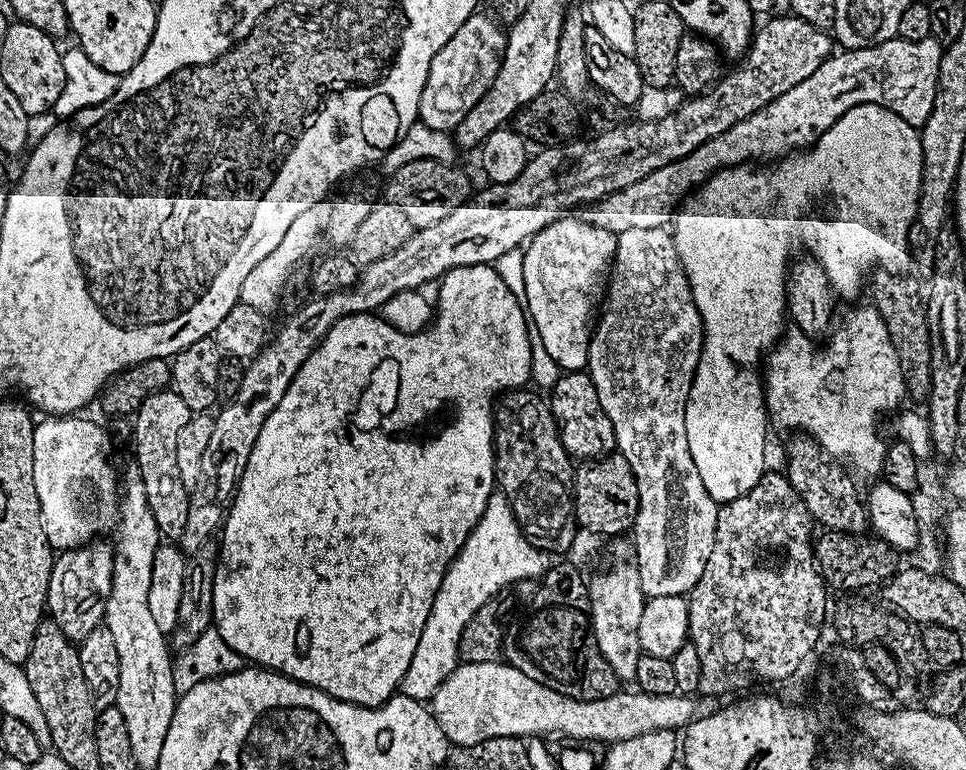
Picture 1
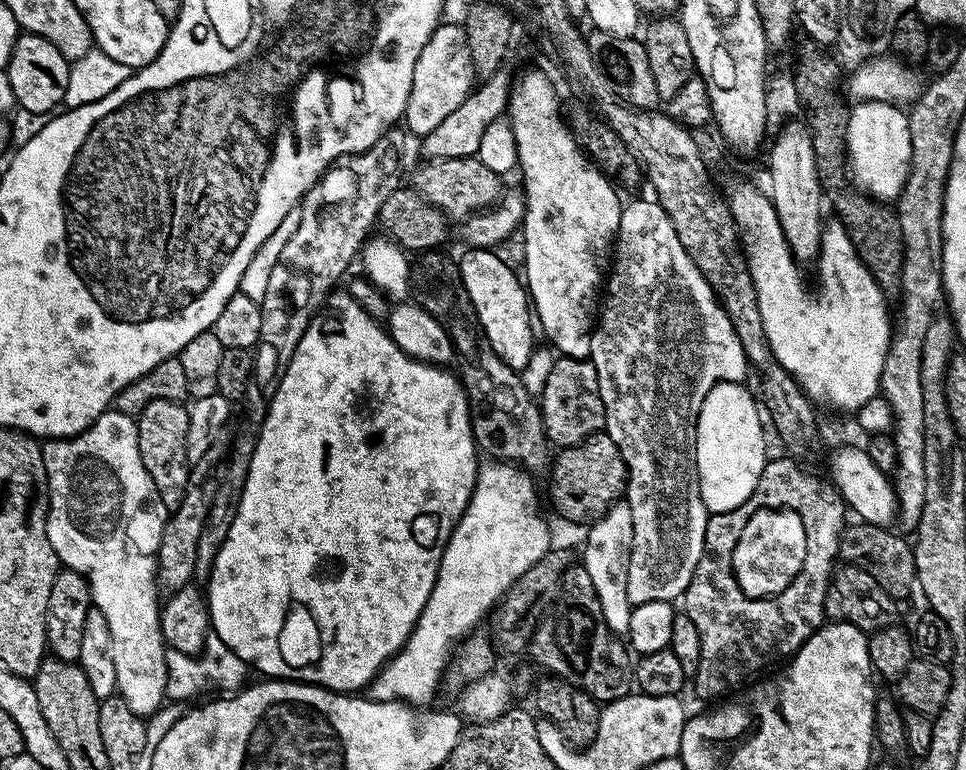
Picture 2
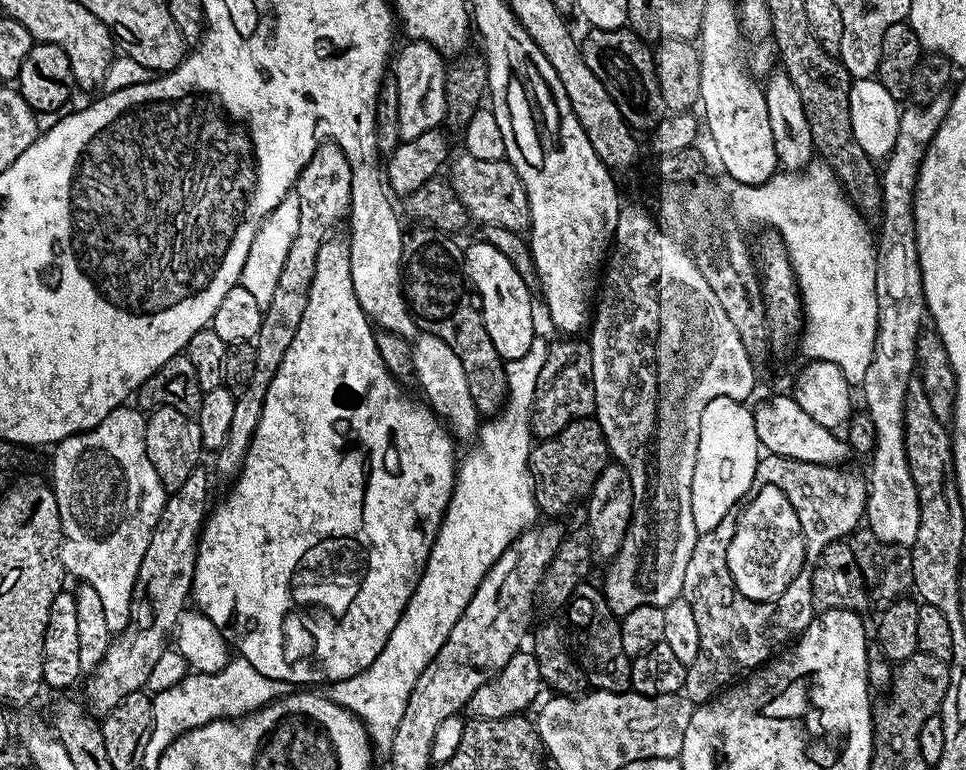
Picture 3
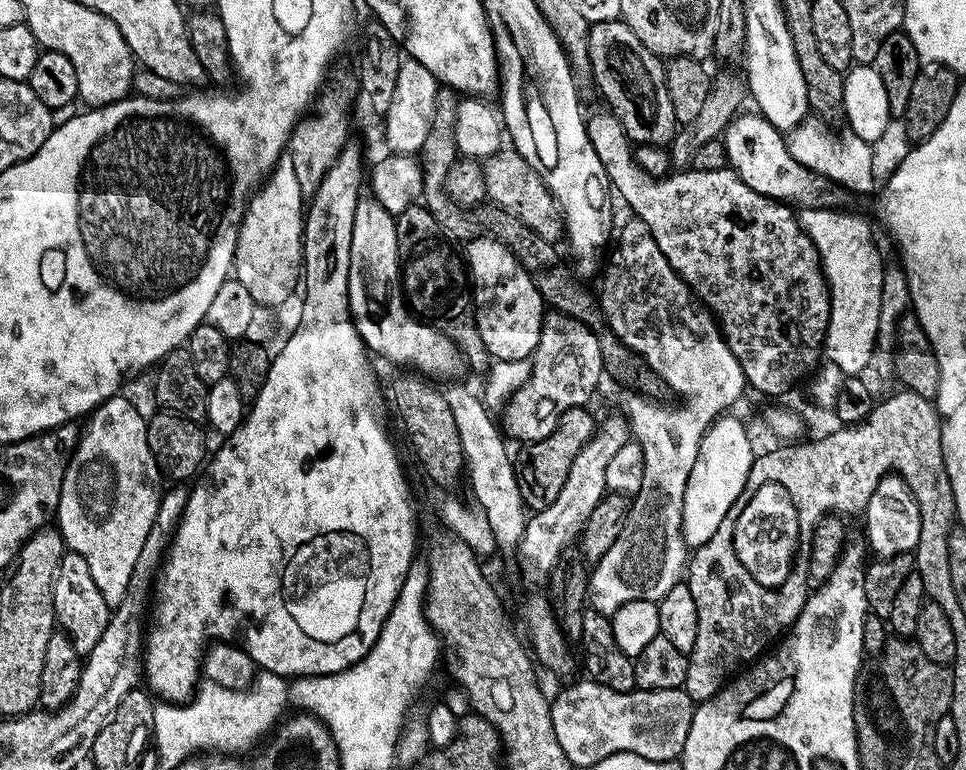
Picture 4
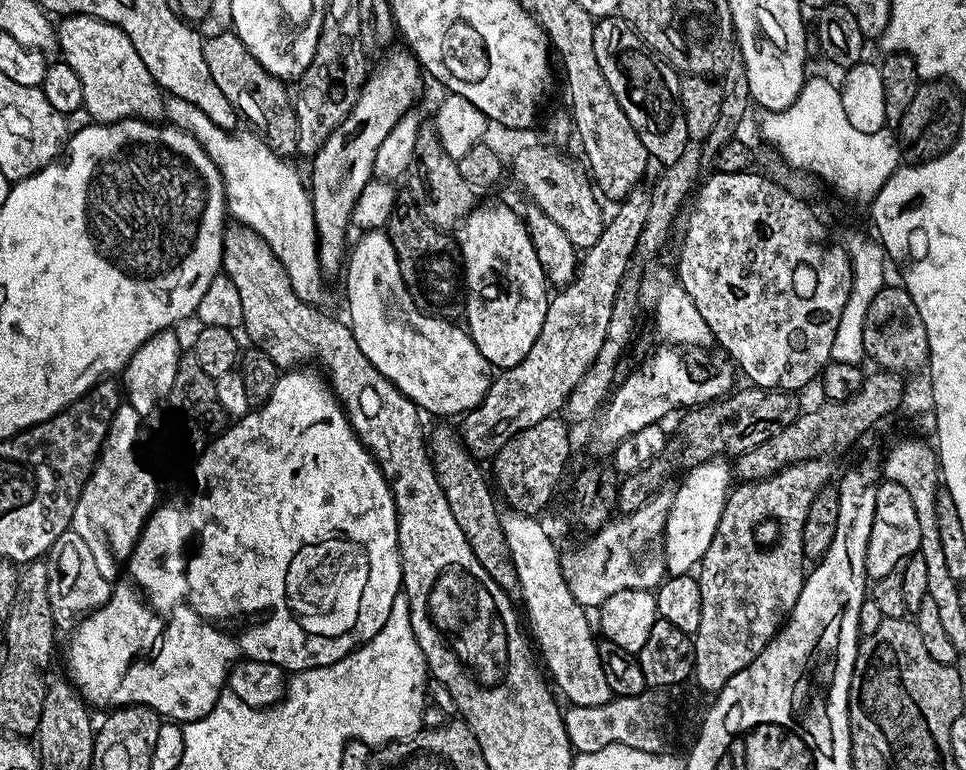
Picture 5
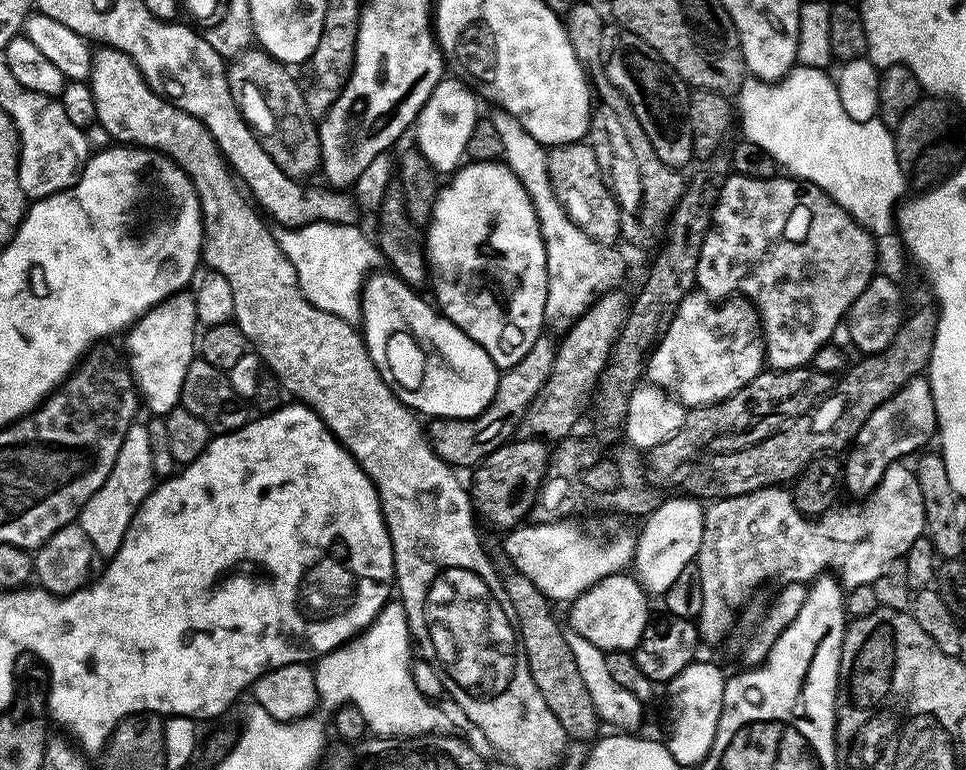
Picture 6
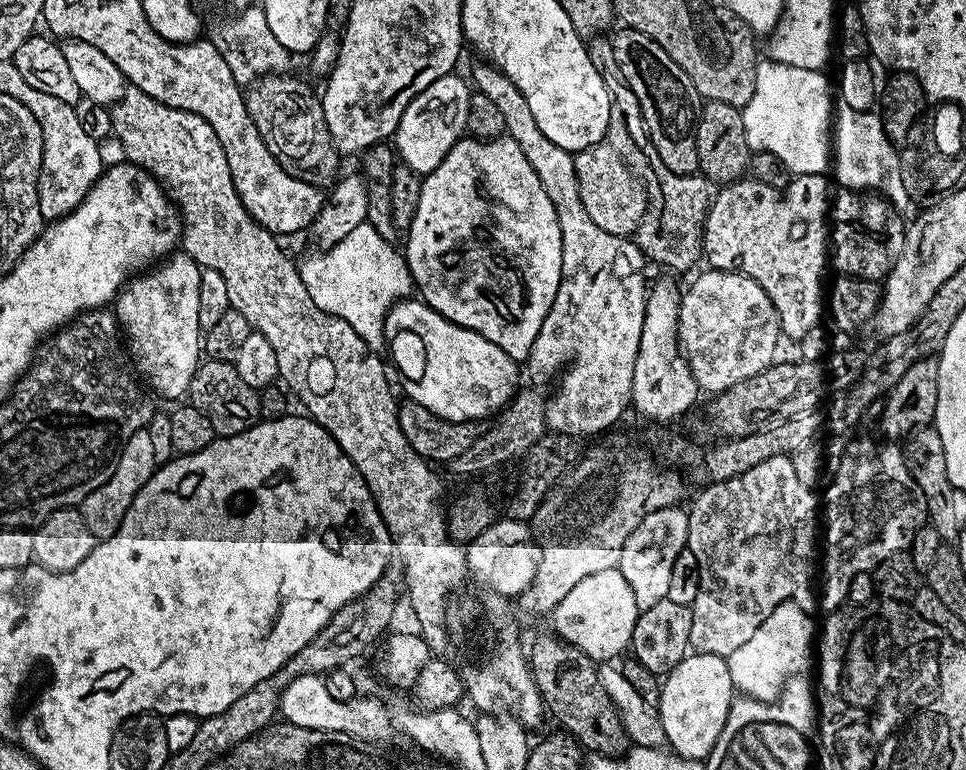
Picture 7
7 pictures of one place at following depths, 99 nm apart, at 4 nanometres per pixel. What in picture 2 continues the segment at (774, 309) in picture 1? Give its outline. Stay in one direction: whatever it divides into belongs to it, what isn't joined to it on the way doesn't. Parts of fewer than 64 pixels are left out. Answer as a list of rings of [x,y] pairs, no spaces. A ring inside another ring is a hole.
[[[878,100],[857,103],[848,113],[848,151],[850,172],[857,189],[881,201],[892,202],[904,189],[912,165],[908,117],[895,104]],[[740,382],[714,385],[706,394],[696,419],[696,469],[700,493],[702,502],[712,514],[729,512],[749,500],[766,463],[761,409],[757,397],[752,397],[744,387]]]

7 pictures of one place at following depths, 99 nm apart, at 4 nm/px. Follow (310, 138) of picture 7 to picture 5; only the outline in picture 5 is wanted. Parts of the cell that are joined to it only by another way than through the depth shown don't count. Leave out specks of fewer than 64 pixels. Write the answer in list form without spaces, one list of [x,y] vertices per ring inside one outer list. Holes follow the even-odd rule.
[[[229,30],[217,37],[204,40],[204,57],[206,66],[210,66],[210,74],[218,90],[226,94],[229,100],[236,105],[239,115],[249,120],[251,127],[278,155],[288,158],[297,151],[299,132],[298,118],[294,107],[293,97],[286,89],[285,81],[272,76],[248,52],[248,47],[236,37],[235,31]]]

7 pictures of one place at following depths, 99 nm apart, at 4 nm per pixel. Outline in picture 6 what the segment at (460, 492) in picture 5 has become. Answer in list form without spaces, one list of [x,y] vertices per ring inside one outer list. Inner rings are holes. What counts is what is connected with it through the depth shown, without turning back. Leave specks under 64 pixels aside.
[[[508,570],[503,573],[504,589],[510,598],[510,606],[514,606],[516,629],[524,641],[524,653],[530,670],[530,678],[534,678],[534,686],[538,686],[538,694],[542,694],[546,706],[558,722],[562,722],[562,730],[573,741],[591,741],[597,735],[598,719],[595,708],[591,704],[590,694],[583,685],[582,677],[574,662],[574,655],[567,645],[565,631],[560,630],[560,624],[552,617],[553,605],[547,596],[530,582],[521,572]]]

